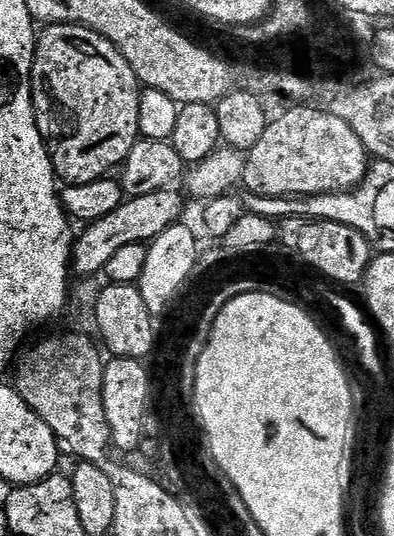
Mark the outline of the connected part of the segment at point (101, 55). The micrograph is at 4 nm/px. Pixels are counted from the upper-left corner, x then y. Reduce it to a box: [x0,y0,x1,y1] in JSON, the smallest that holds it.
[30,24,143,184]

